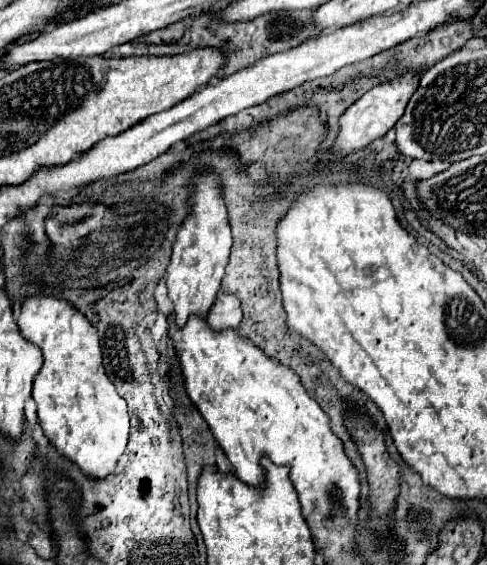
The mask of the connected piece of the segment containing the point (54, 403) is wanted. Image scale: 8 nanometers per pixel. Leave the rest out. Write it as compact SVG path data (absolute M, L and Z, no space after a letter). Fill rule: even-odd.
M38 293L22 301L18 327L44 355L42 371L38 371L32 387L44 435L58 453L80 465L88 477L110 475L126 449L130 423L126 401L104 371L96 327L70 301Z

